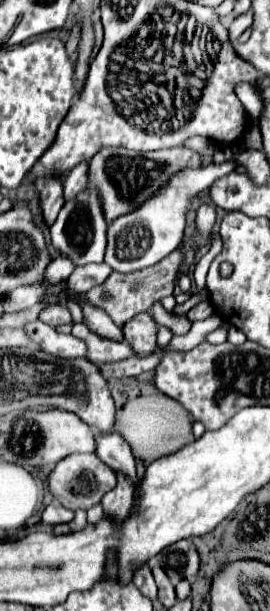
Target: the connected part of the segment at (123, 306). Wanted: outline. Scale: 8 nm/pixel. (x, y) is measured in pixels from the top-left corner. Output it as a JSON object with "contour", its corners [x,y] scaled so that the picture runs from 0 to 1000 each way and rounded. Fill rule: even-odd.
{"contour":[[[656,406],[656,409],[641,409],[641,416],[604,422],[581,435],[552,435],[537,442],[500,442],[500,445],[463,445],[463,448],[411,445],[411,452],[381,465],[367,465],[322,478],[322,491],[344,494],[344,501],[381,504],[433,534],[456,534],[493,517],[544,511],[604,484],[641,484],[670,432],[678,432],[678,409]]]}

